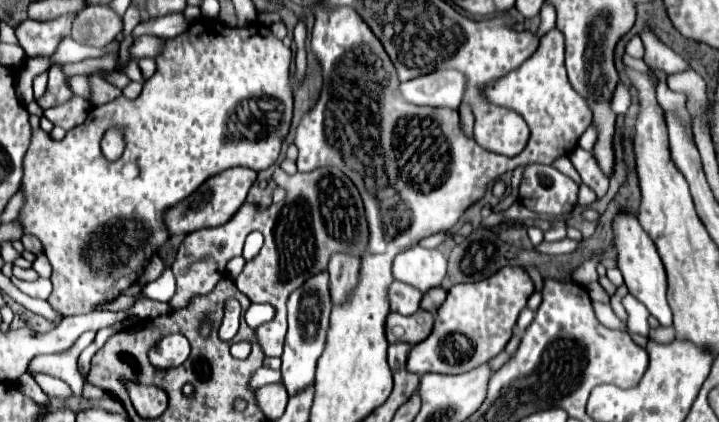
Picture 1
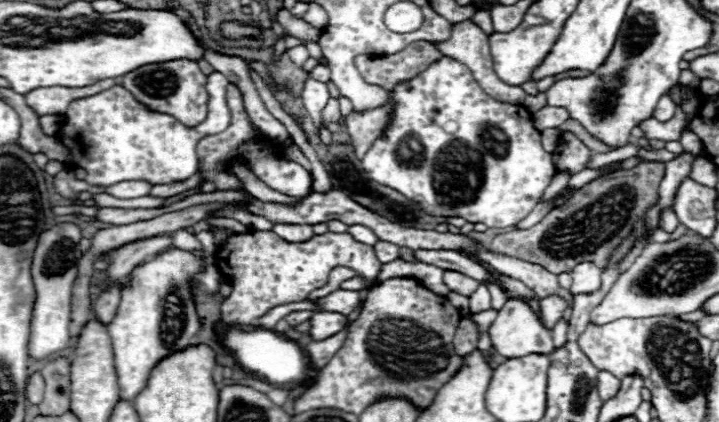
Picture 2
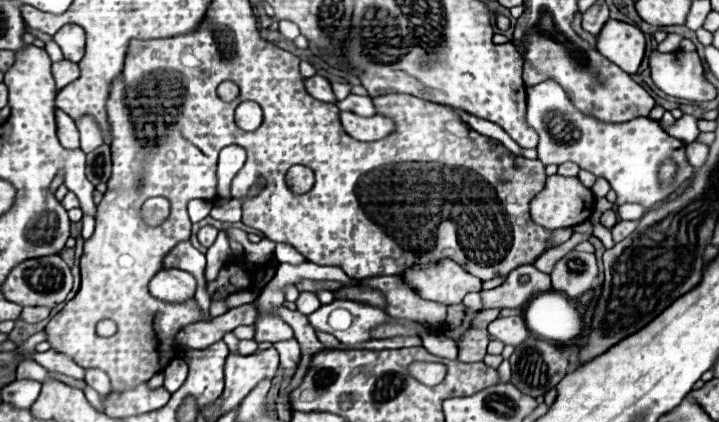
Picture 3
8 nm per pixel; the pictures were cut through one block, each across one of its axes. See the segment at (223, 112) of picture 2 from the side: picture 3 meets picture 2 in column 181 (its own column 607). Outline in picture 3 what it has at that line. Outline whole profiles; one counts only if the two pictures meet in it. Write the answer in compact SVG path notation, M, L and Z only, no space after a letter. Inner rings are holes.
M544 80L536 86L530 86L526 94L526 124L540 134L538 160L546 166L576 162L582 170L606 178L618 196L618 206L636 202L652 208L656 202L662 202L674 190L678 190L680 184L686 182L694 172L694 168L686 162L686 144L668 136L658 122L650 118L634 118L622 124L600 122L574 108L562 86L554 80ZM666 158L674 160L678 166L670 186L662 186L658 178L658 170Z

